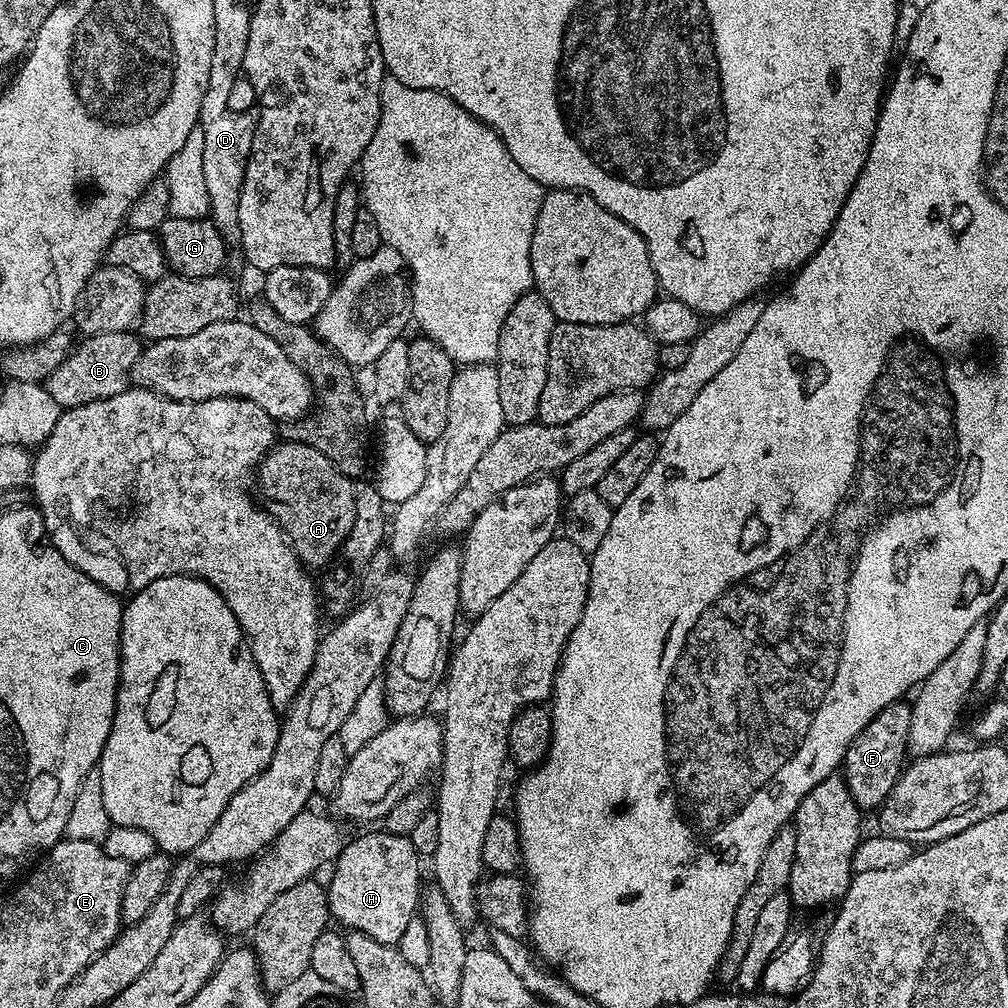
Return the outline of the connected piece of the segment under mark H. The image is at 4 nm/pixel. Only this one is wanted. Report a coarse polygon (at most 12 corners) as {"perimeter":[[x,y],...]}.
{"perimeter":[[407,836],[349,839],[326,884],[331,919],[399,945],[422,899]]}

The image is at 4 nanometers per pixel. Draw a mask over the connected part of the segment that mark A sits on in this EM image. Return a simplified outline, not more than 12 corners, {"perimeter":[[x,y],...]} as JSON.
{"perimeter":[[285,439],[254,488],[305,569],[333,563],[356,490],[314,446]]}

